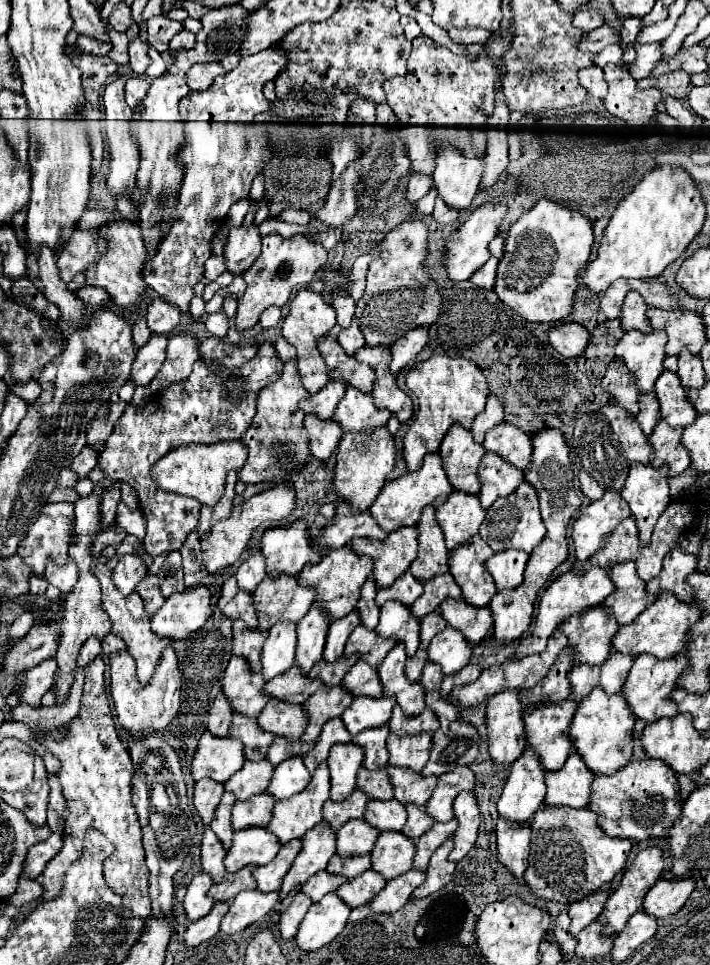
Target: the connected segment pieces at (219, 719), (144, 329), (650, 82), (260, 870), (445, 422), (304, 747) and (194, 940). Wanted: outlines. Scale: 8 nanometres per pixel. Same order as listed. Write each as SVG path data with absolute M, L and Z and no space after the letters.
M217 695L215 697L215 703L209 711L209 723L207 723L207 729L217 735L217 737L225 737L229 735L229 719L233 717L233 711L229 711L229 703L225 699L225 695Z
M145 318L139 319L132 328L132 339L135 348L142 347L151 336L152 332L148 328Z
M675 69L665 75L655 75L655 77L651 75L647 79L637 81L637 87L657 87L663 91L663 95L671 95L677 99L685 97L689 85L691 85L691 75L681 69Z
M293 839L293 841L285 843L273 861L269 861L267 865L255 867L253 877L257 881L257 889L265 891L265 893L279 891L281 879L287 875L289 867L293 865L297 851L301 851L301 839Z
M433 355L427 361L417 363L407 375L407 387L417 395L417 415L403 439L403 457L409 471L421 467L425 453L437 451L447 429L453 423L461 423L465 429L473 425L477 413L485 409L485 399L489 393L487 379L481 367L467 359L453 359L447 355Z
M275 739L267 751L267 761L273 765L279 765L281 761L293 757L293 755L305 755L313 749L313 743L305 743L297 739L297 743L285 743L285 739Z
M215 903L209 915L193 921L193 923L187 927L187 931L185 931L185 943L187 943L189 947L197 947L199 943L215 937L217 931L219 931L221 919L223 919L223 915L227 913L227 909L229 909L229 903Z

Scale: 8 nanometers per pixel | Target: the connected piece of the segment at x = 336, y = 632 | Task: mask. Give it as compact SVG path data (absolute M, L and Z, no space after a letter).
M351 611L349 615L345 615L345 619L335 619L329 625L329 633L327 633L327 643L325 643L325 651L323 657L327 661L335 661L337 657L343 655L345 643L349 633L359 625L359 615L357 611Z

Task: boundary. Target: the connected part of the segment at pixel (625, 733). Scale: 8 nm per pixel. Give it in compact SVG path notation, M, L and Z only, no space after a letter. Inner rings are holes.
M597 687L597 691L589 693L589 699L585 699L585 703L579 703L571 721L569 739L593 773L611 775L617 769L625 767L633 755L635 721L637 719L633 719L633 711L625 707L625 699L621 699L621 693L605 695L605 691Z

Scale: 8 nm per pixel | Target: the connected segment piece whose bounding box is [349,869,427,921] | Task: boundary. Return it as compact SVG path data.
M409 869L405 875L387 881L379 895L375 895L369 903L355 907L349 915L349 921L363 921L373 913L395 913L399 911L413 895L413 891L425 881L427 871L413 871Z

